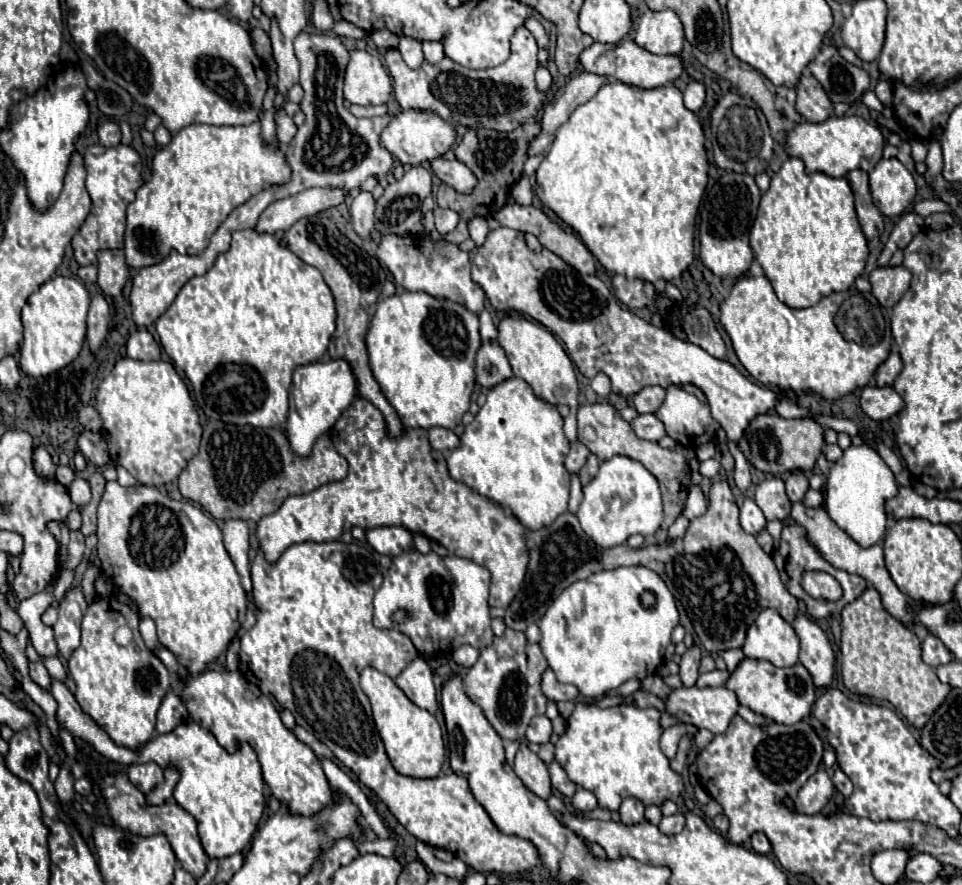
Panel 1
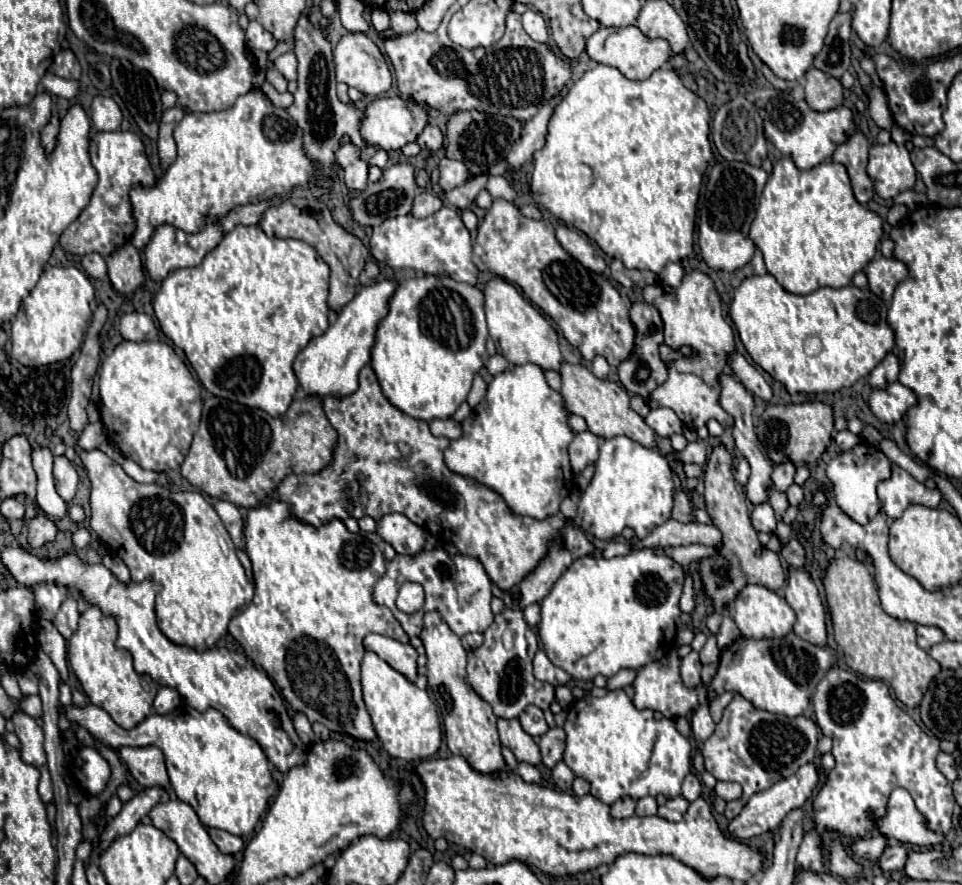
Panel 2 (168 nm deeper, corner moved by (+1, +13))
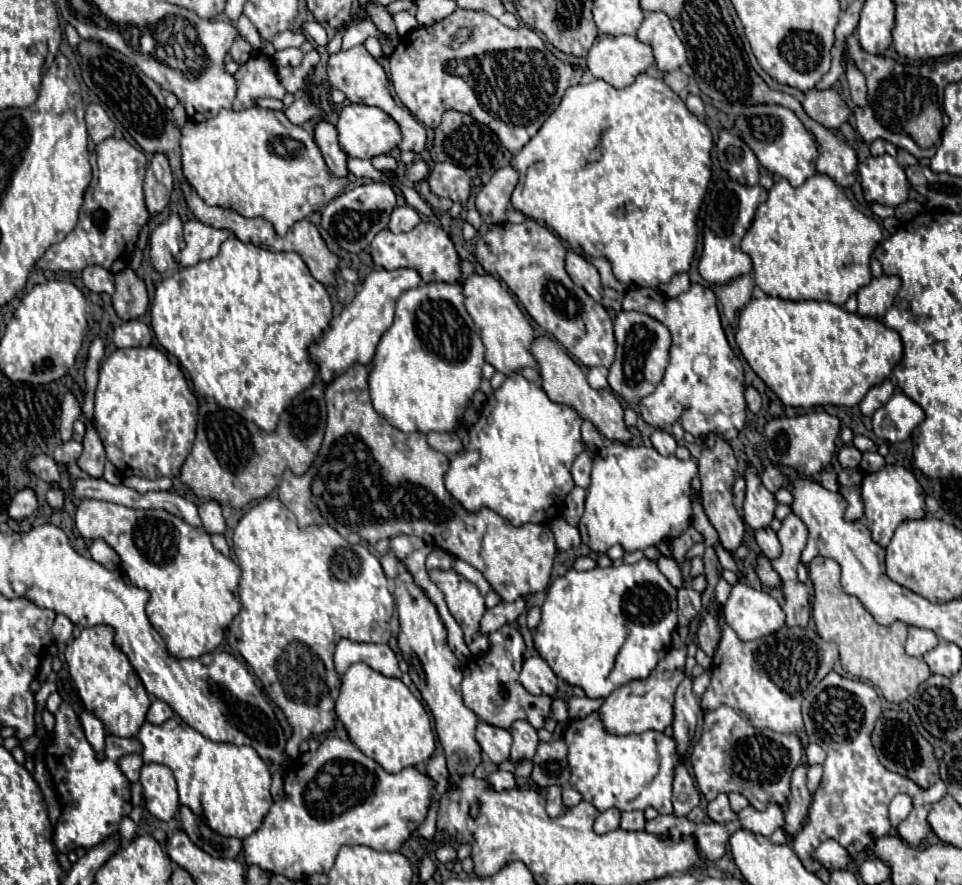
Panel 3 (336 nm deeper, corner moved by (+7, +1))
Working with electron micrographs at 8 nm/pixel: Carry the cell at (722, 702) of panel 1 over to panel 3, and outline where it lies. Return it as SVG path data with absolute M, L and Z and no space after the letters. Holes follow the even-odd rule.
M670 648L653 673L643 681L631 681L619 689L615 689L603 707L599 709L601 721L609 733L629 735L643 733L647 729L665 731L673 723L673 704L676 689L683 680L687 658L686 648Z

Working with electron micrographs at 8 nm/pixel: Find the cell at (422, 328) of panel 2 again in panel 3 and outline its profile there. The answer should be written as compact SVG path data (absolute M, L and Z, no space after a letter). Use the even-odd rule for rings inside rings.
M423 283L415 289L409 289L397 299L395 321L383 333L373 357L373 369L369 373L369 391L373 407L393 427L405 433L453 431L461 421L467 401L479 389L481 367L485 363L483 355L485 347L473 319L465 309L465 297L461 293L461 285Z

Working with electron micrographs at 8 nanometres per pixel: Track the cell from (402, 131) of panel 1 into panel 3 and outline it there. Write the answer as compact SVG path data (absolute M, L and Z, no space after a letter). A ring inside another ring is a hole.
M345 105L339 113L337 123L339 133L339 145L349 157L357 159L373 159L377 155L387 155L393 149L401 145L401 129L393 117L389 117L379 107L367 107L367 105Z

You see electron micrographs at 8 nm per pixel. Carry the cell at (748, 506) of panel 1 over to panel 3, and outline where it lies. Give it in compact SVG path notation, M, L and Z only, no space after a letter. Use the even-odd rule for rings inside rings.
M771 527L757 529L757 531L755 531L755 539L757 539L759 549L761 549L769 559L779 557L779 553L781 553L781 545L779 545L777 535L775 535L775 531L773 531Z

